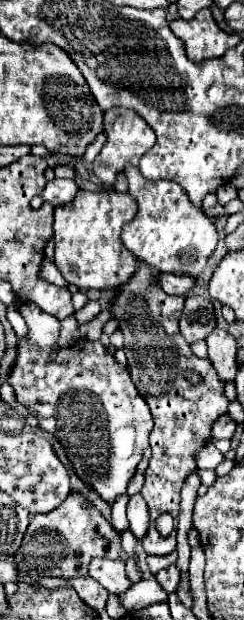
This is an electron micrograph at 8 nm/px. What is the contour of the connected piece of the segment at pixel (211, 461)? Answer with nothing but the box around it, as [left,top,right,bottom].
[196,443,224,469]

